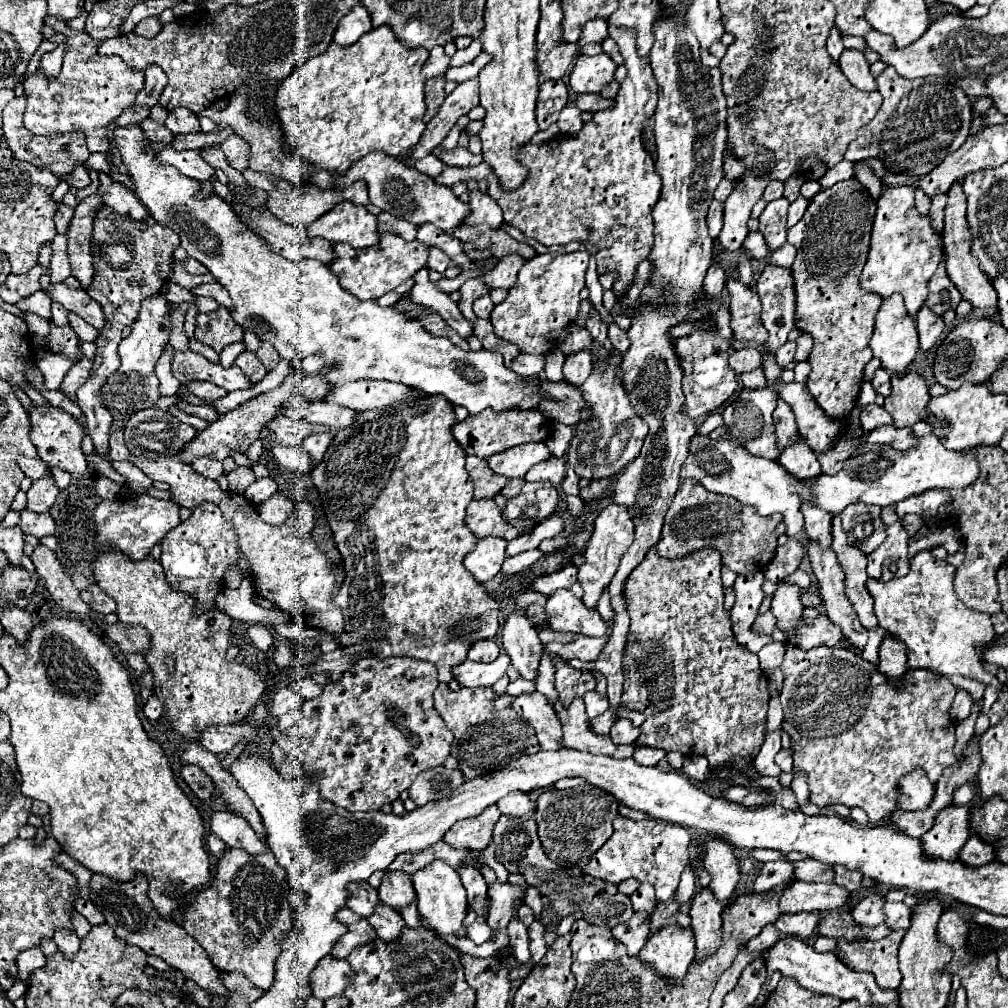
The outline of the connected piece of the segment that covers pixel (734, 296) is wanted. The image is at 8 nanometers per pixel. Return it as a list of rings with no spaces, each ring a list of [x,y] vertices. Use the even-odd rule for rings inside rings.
[[[732,275],[726,281],[730,293],[730,313],[732,313],[732,331],[738,341],[754,341],[762,343],[768,337],[762,321],[760,321],[760,299],[750,287],[740,285]]]

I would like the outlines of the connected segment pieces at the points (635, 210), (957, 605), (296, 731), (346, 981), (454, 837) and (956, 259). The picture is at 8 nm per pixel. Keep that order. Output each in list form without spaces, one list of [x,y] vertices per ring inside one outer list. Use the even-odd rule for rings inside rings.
[[[610,29],[610,37],[618,43],[628,69],[628,77],[616,97],[616,105],[598,111],[574,135],[558,135],[542,145],[524,145],[518,149],[518,161],[528,167],[526,181],[514,189],[502,189],[496,173],[488,163],[478,167],[444,167],[434,179],[440,185],[454,185],[458,181],[486,181],[488,195],[502,207],[504,221],[520,229],[526,237],[538,243],[566,245],[570,241],[588,241],[596,251],[598,273],[616,273],[612,291],[618,301],[630,289],[636,267],[648,259],[652,249],[652,205],[660,195],[660,175],[654,169],[650,151],[642,143],[642,131],[654,117],[656,109],[656,81],[650,61],[640,61],[632,33],[626,29]]]
[[[920,551],[910,561],[910,571],[904,577],[894,577],[886,583],[868,579],[866,587],[874,599],[874,613],[878,625],[902,639],[906,645],[910,669],[932,669],[942,675],[962,675],[974,681],[982,681],[994,687],[998,693],[1004,691],[1004,683],[996,675],[982,669],[978,645],[994,641],[996,633],[990,623],[990,615],[968,609],[954,591],[956,569],[948,561],[938,561],[930,551]]]
[[[362,657],[352,663],[340,681],[322,687],[322,695],[302,703],[302,719],[282,731],[276,743],[284,751],[284,761],[278,769],[282,779],[294,779],[294,769],[308,769],[310,783],[320,789],[320,795],[346,811],[380,811],[384,803],[392,803],[406,791],[416,775],[424,769],[438,767],[450,755],[452,731],[444,725],[432,705],[432,693],[438,687],[436,667],[428,661],[410,657],[388,657],[374,661]]]
[[[324,957],[320,965],[312,971],[312,989],[316,999],[330,999],[344,993],[344,989],[354,981],[354,969],[348,965],[346,959]]]
[[[490,805],[476,817],[456,821],[450,827],[450,831],[444,835],[444,841],[456,849],[478,849],[478,851],[482,851],[492,841],[492,831],[494,831],[498,817],[500,817],[498,807]]]
[[[958,181],[948,191],[942,241],[944,241],[944,255],[946,255],[946,259],[944,259],[946,273],[948,273],[950,281],[956,285],[956,289],[960,291],[962,299],[972,303],[972,307],[980,307],[980,309],[986,307],[990,311],[996,311],[996,305],[998,305],[996,289],[992,287],[992,281],[988,279],[988,275],[980,271],[978,261],[970,255],[970,233],[968,233],[968,225],[966,225],[966,197],[964,197],[962,185]]]

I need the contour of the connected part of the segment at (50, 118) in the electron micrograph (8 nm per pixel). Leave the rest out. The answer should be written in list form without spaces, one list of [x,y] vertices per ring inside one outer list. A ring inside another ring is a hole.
[[[46,15],[44,19],[46,25],[68,37],[68,51],[64,55],[62,71],[56,79],[46,79],[42,73],[34,73],[24,81],[24,93],[28,97],[24,127],[34,135],[82,131],[86,135],[90,151],[108,153],[112,149],[112,143],[106,137],[106,125],[114,121],[124,107],[130,107],[134,103],[136,93],[144,85],[144,73],[134,71],[120,57],[96,55],[100,41],[94,41],[86,31],[74,31],[52,15]]]

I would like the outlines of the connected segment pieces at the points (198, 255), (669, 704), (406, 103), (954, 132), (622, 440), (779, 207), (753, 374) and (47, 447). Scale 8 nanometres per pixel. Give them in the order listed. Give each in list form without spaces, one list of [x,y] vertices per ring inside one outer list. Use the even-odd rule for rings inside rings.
[[[140,125],[114,129],[114,147],[118,147],[122,153],[122,161],[128,167],[130,177],[134,179],[138,199],[148,207],[150,215],[158,223],[176,229],[180,233],[180,245],[186,249],[186,253],[206,265],[208,271],[216,277],[216,281],[226,287],[234,303],[230,313],[232,321],[242,329],[252,331],[260,341],[274,345],[282,359],[292,363],[296,357],[320,353],[326,369],[324,379],[328,381],[330,389],[336,389],[338,385],[354,379],[392,379],[396,383],[412,385],[412,389],[420,389],[428,395],[444,395],[450,403],[464,405],[470,413],[480,413],[488,407],[492,407],[494,411],[536,407],[536,401],[540,401],[538,381],[532,377],[520,377],[510,371],[504,365],[500,353],[486,349],[462,351],[450,339],[428,333],[422,327],[420,319],[402,315],[394,307],[380,307],[374,299],[360,301],[338,283],[336,275],[324,263],[312,259],[288,261],[286,257],[280,257],[264,239],[256,237],[256,233],[246,229],[238,215],[232,211],[232,207],[224,203],[218,195],[210,195],[208,199],[198,201],[198,181],[182,175],[170,165],[158,165],[158,161],[154,159],[154,151],[146,149],[148,143],[150,141],[142,135]]]
[[[652,547],[644,561],[630,573],[626,585],[624,585],[624,595],[628,601],[628,611],[630,611],[630,631],[628,631],[628,645],[624,651],[624,691],[622,691],[622,705],[632,711],[640,711],[646,715],[646,721],[640,725],[640,737],[634,741],[636,747],[658,747],[664,751],[680,751],[682,755],[704,755],[714,771],[726,771],[732,769],[732,759],[742,757],[742,759],[754,759],[758,755],[758,749],[764,741],[766,733],[766,711],[768,711],[768,679],[758,667],[758,657],[750,653],[744,645],[740,645],[734,639],[732,625],[730,625],[730,615],[724,611],[724,589],[720,581],[720,553],[716,549],[700,549],[696,553],[690,553],[688,557],[680,561],[664,561],[662,557],[656,557],[656,549]]]
[[[378,27],[368,31],[360,41],[348,47],[332,43],[322,55],[316,55],[296,69],[278,85],[276,91],[276,115],[282,125],[284,143],[294,149],[298,157],[310,161],[312,169],[328,169],[342,175],[352,163],[360,161],[368,153],[384,151],[390,157],[404,155],[424,131],[424,77],[420,69],[428,57],[426,49],[408,49],[396,41],[390,27]]]
[[[886,67],[880,77],[876,77],[876,85],[884,103],[876,117],[858,129],[858,137],[844,155],[848,161],[858,163],[868,157],[880,157],[884,163],[890,163],[886,167],[892,173],[920,177],[940,165],[946,155],[954,153],[968,139],[968,125],[974,117],[970,99],[948,79],[904,79],[896,69]]]
[[[614,353],[612,365],[608,365],[604,373],[594,371],[588,377],[588,381],[584,381],[582,385],[582,395],[590,409],[582,413],[582,421],[576,427],[566,457],[568,457],[568,465],[574,467],[576,475],[584,479],[604,479],[618,475],[620,469],[624,469],[624,465],[628,465],[638,457],[642,441],[648,433],[648,425],[634,413],[624,393],[624,387],[616,377],[618,365],[620,365],[620,355]]]
[[[780,197],[774,199],[766,205],[766,209],[762,211],[762,215],[758,217],[760,227],[758,231],[766,237],[766,243],[770,247],[770,251],[780,249],[786,243],[786,231],[788,231],[788,199]]]
[[[760,367],[754,369],[754,371],[748,371],[748,373],[744,373],[744,375],[740,375],[740,381],[742,381],[742,385],[744,385],[746,389],[762,389],[762,387],[766,387],[764,373],[762,373]]]
[[[36,407],[34,411],[30,411],[30,419],[32,419],[30,439],[38,449],[38,457],[44,459],[50,467],[60,467],[66,473],[70,473],[74,485],[86,483],[90,479],[90,473],[88,473],[86,457],[84,457],[84,453],[80,449],[84,429],[78,423],[78,419],[74,419],[64,409],[58,409],[58,407]]]

